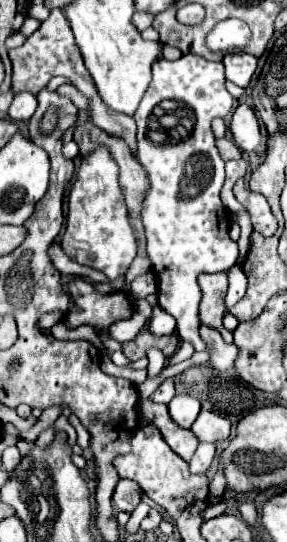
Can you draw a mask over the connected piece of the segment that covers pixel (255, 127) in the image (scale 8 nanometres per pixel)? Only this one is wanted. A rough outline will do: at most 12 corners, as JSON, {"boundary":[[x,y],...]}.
{"boundary":[[246,103],[234,109],[232,139],[240,151],[258,147],[260,125]]}

